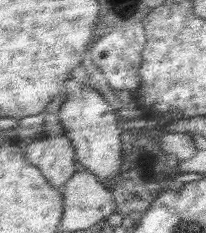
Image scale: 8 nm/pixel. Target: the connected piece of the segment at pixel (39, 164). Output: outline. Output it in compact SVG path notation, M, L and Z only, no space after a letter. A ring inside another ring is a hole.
M53 137L53 139L45 139L43 141L35 141L26 146L25 158L29 164L37 167L43 178L49 181L51 187L60 188L65 185L77 171L79 164L77 163L76 153L70 140L66 137Z

